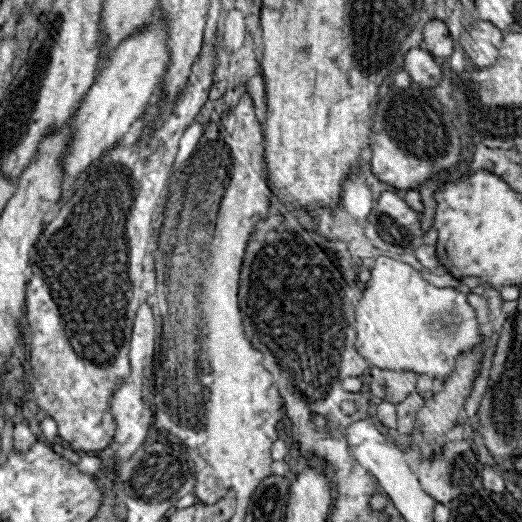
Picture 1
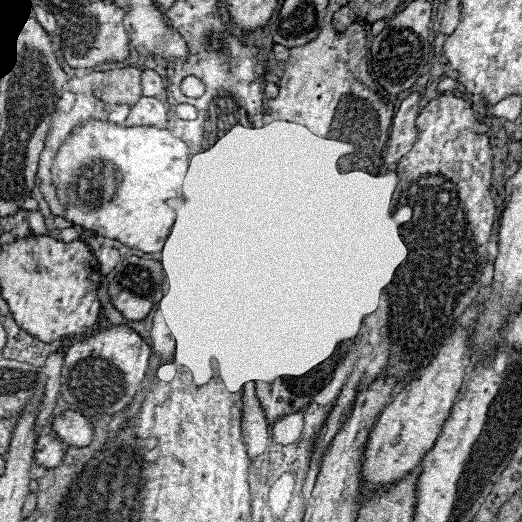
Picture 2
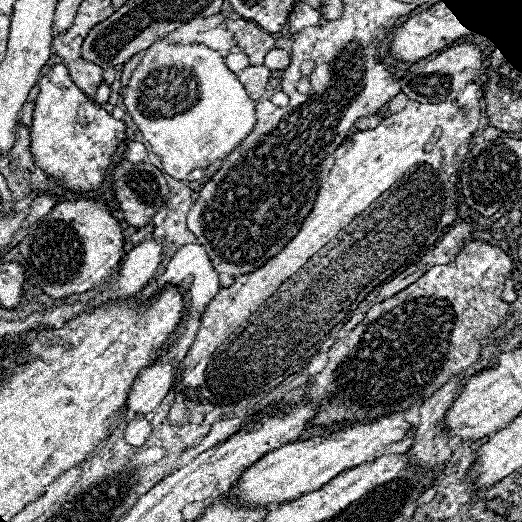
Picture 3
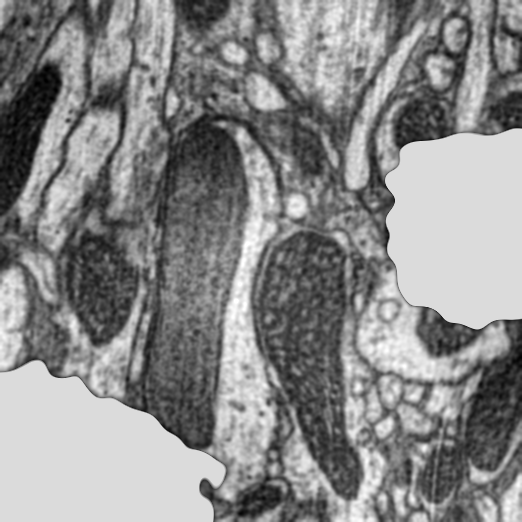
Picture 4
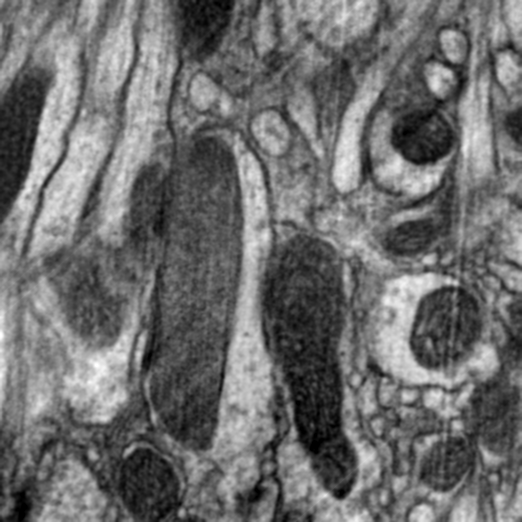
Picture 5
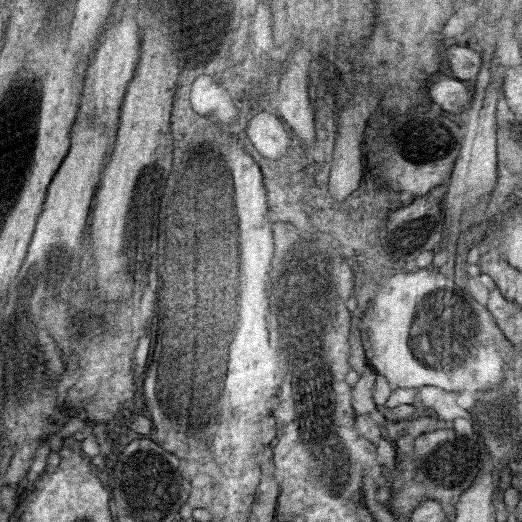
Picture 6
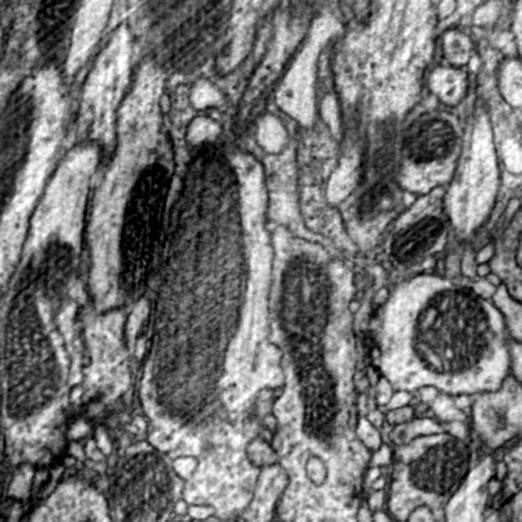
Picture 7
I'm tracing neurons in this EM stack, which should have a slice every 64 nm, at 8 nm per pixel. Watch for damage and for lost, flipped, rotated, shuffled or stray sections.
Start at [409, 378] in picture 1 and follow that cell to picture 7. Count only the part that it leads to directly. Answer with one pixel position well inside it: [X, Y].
[383, 392]

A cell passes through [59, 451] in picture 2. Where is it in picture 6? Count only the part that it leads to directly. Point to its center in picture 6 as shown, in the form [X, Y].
[465, 63]

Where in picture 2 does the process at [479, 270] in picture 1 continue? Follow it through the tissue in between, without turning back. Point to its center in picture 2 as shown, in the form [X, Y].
[54, 293]

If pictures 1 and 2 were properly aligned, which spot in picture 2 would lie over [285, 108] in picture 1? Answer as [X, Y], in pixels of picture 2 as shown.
[229, 416]

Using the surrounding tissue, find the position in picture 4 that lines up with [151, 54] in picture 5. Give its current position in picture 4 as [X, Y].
[146, 52]

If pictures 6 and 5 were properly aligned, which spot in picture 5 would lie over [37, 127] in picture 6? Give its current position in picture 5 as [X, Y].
[34, 132]

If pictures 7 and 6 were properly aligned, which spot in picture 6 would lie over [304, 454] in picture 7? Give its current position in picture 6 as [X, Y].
[300, 455]

